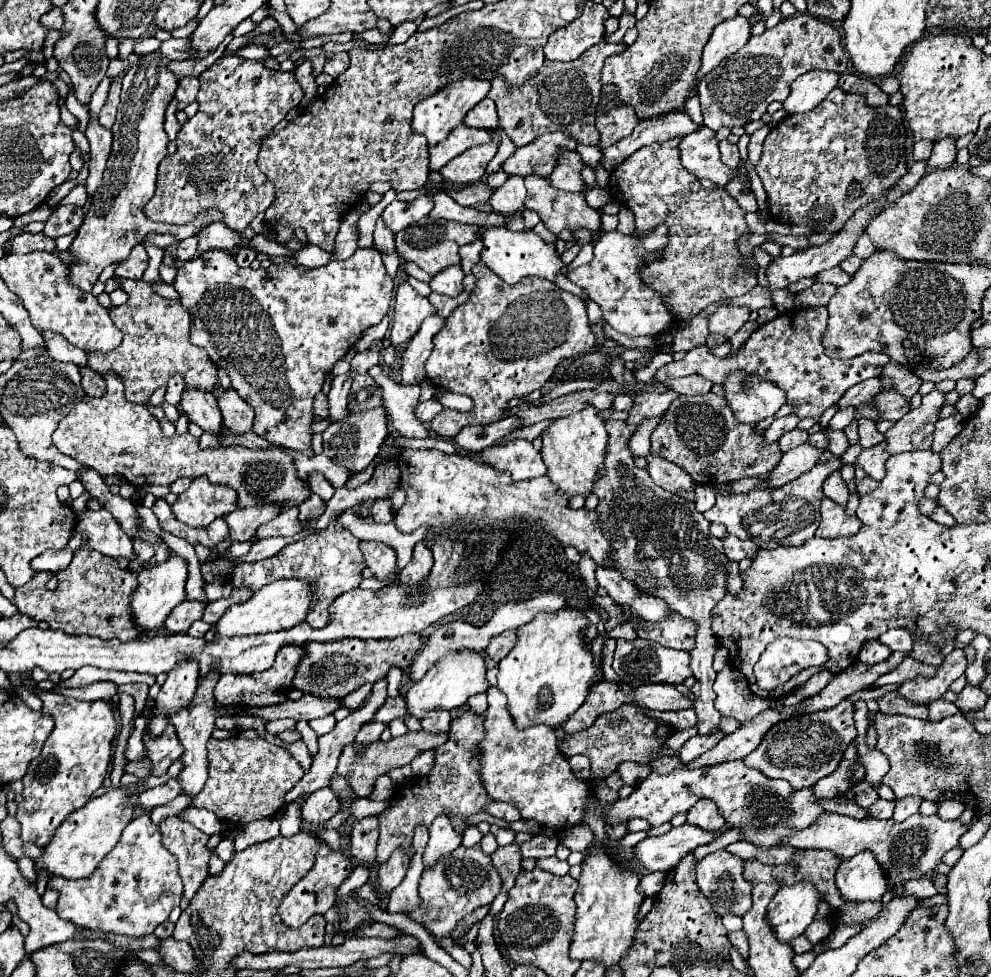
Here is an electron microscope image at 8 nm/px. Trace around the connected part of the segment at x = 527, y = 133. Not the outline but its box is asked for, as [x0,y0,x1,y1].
[489,43,625,147]

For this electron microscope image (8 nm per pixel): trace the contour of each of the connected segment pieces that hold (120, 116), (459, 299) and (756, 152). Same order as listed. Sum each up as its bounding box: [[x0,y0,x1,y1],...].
[[67,51,223,291],[428,290,470,318],[748,124,770,167]]

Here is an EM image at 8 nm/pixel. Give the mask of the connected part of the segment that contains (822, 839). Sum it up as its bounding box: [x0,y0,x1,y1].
[783,813,967,887]

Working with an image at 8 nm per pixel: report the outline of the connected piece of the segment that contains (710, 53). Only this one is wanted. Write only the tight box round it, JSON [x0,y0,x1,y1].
[695,15,751,91]

